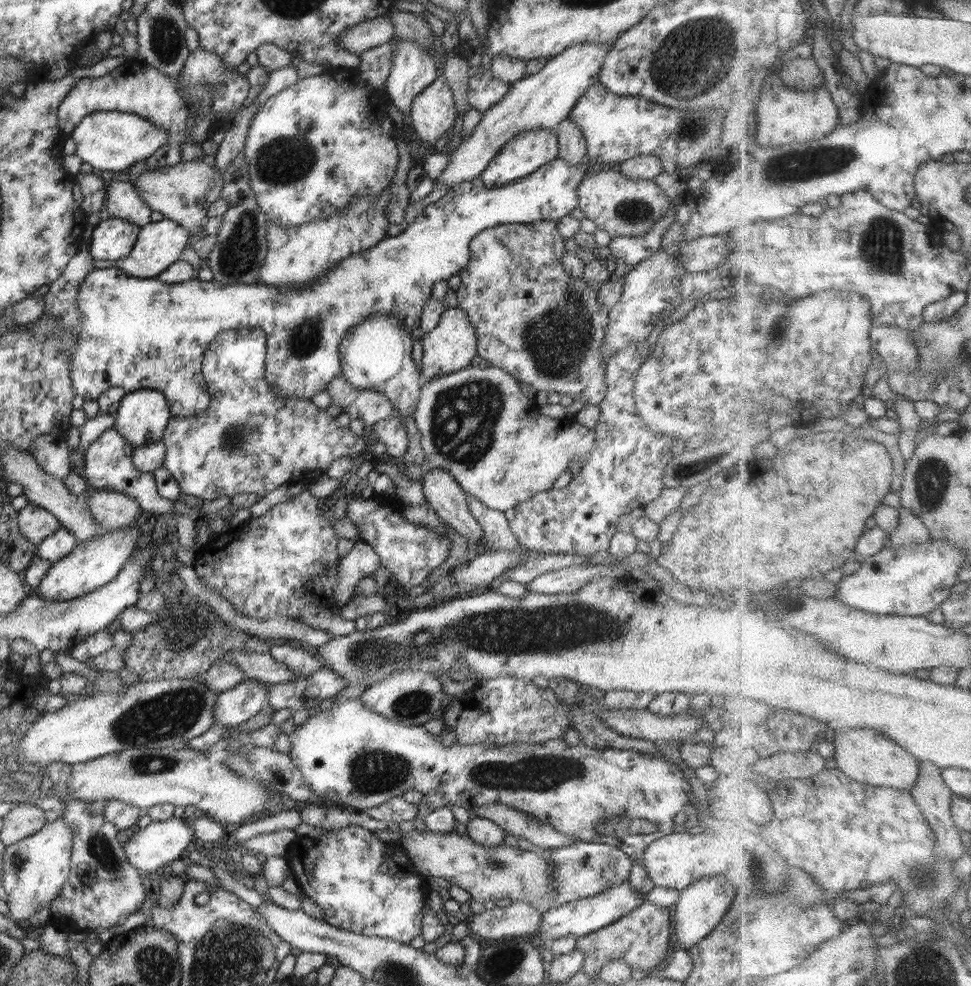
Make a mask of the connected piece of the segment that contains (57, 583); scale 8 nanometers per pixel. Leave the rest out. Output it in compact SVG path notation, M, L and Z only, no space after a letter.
M133 524L130 527L112 529L94 535L88 543L78 542L78 545L73 548L73 552L52 563L50 570L46 572L46 576L33 590L33 593L44 599L64 601L78 598L88 592L94 592L94 589L110 584L136 551L140 534L140 527Z

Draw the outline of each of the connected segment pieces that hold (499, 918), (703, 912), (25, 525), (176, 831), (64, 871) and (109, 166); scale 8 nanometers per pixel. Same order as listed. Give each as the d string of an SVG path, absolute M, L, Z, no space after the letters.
M524 902L509 906L486 909L480 914L470 916L470 933L482 936L483 940L498 940L502 936L523 936L536 934L542 924L542 912Z
M722 875L700 878L694 884L690 884L688 888L680 891L678 900L674 904L676 913L672 916L672 922L674 922L674 934L676 934L682 949L692 948L698 942L706 939L706 936L709 936L716 929L716 925L726 915L726 910L721 909L720 903L724 901L725 895L730 891L730 889L722 888L726 879L728 878L724 878Z
M32 502L17 512L17 523L20 534L37 546L62 527L52 512Z
M170 817L162 822L152 821L145 828L139 829L129 840L122 843L122 847L124 847L126 859L128 859L131 868L138 868L146 874L154 874L154 872L166 870L168 864L173 860L185 858L194 842L192 825L182 817Z
M60 816L53 822L47 821L38 832L27 836L2 852L2 886L6 891L6 902L14 921L32 920L34 913L49 905L60 894L68 880L71 865L72 834L74 829L66 825Z
M95 112L85 116L70 137L76 143L75 155L100 171L124 172L140 161L146 161L160 146L175 139L158 125L130 112Z

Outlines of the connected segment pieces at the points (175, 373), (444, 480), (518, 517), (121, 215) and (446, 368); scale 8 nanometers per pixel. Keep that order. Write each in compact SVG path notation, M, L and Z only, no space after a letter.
M586 157L583 164L573 166L568 161L562 158L556 158L550 161L548 164L544 164L541 168L538 168L535 172L532 172L524 179L518 180L512 184L506 184L499 188L489 188L486 184L483 184L483 180L480 178L474 178L462 182L457 186L450 189L450 193L447 193L441 200L434 202L426 206L421 213L418 213L414 222L410 222L408 228L398 236L390 236L386 240L382 240L378 245L374 245L365 251L360 251L358 254L350 255L348 258L338 261L334 267L329 267L326 273L322 273L320 277L316 277L314 283L310 285L302 285L300 287L294 287L294 285L279 286L266 285L258 282L252 284L222 284L218 281L202 281L201 279L187 280L180 284L168 284L160 279L152 278L138 278L136 276L130 276L126 274L120 268L104 268L94 269L80 284L77 304L79 305L80 312L80 324L78 324L78 331L80 334L76 334L76 344L74 344L74 352L72 352L72 360L70 360L70 379L72 379L72 388L75 394L83 396L86 400L97 400L97 398L108 388L120 387L127 392L137 391L140 389L152 389L160 391L167 398L170 405L170 412L172 416L176 417L191 417L198 415L202 411L206 410L206 407L210 404L210 395L208 394L208 384L202 376L202 364L203 356L208 348L209 344L214 340L214 337L222 331L230 329L243 329L243 328L257 328L262 329L266 333L266 360L264 377L270 385L270 389L278 395L278 397L286 397L288 400L294 398L311 399L320 390L326 389L328 383L334 379L334 377L342 374L342 362L340 362L340 342L344 335L348 333L352 326L364 321L364 319L370 317L370 315L378 313L386 313L390 316L394 316L404 323L404 327L408 331L412 330L412 327L420 324L420 315L422 315L423 307L427 301L431 298L433 284L440 280L448 280L450 277L459 275L462 272L462 268L468 264L470 260L469 245L474 236L477 236L484 230L495 228L498 226L508 224L533 224L539 222L539 220L560 220L562 217L570 215L570 213L578 207L578 186L584 177L593 169L594 165Z
M442 468L424 473L421 479L425 500L442 522L449 524L466 539L476 539L480 550L490 550L486 536L468 508L467 493L454 475Z
M644 338L616 349L616 353L608 359L606 380L604 380L607 386L606 396L599 404L602 411L600 411L596 428L593 428L596 441L594 441L589 459L582 463L570 483L564 488L552 487L550 490L538 492L536 496L503 512L514 536L530 552L542 555L573 554L588 558L601 550L608 551L610 539L618 531L616 523L619 521L619 516L629 514L634 508L644 508L662 494L662 488L665 487L662 482L662 473L664 473L664 467L673 458L672 447L675 438L674 435L668 435L668 433L658 434L656 431L652 431L642 421L642 417L638 415L638 409L636 409L633 393L636 374L638 374L642 362L647 360L652 348L653 346L648 346L648 342Z
M114 180L105 182L105 210L110 218L126 220L138 227L147 226L151 220L152 210L142 201L138 190L131 182Z
M448 308L442 313L434 330L424 333L420 341L423 346L422 364L420 364L423 381L464 370L471 366L472 358L477 355L478 338L474 326L460 308Z

